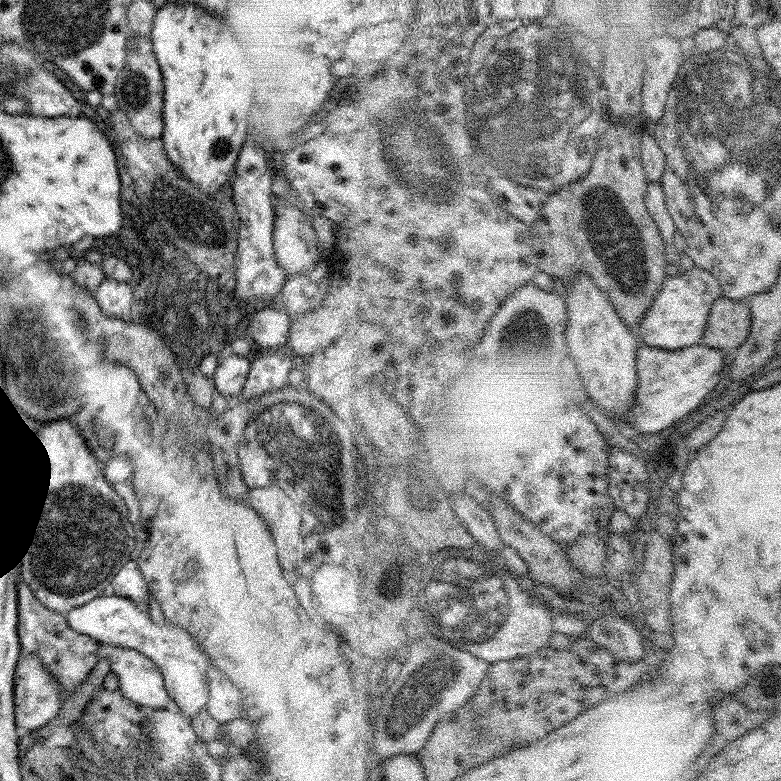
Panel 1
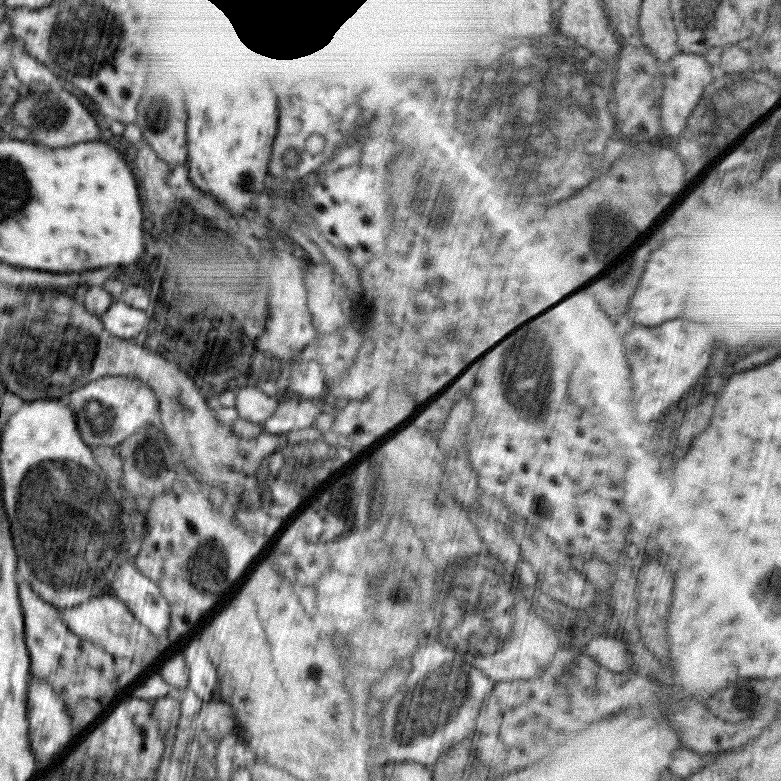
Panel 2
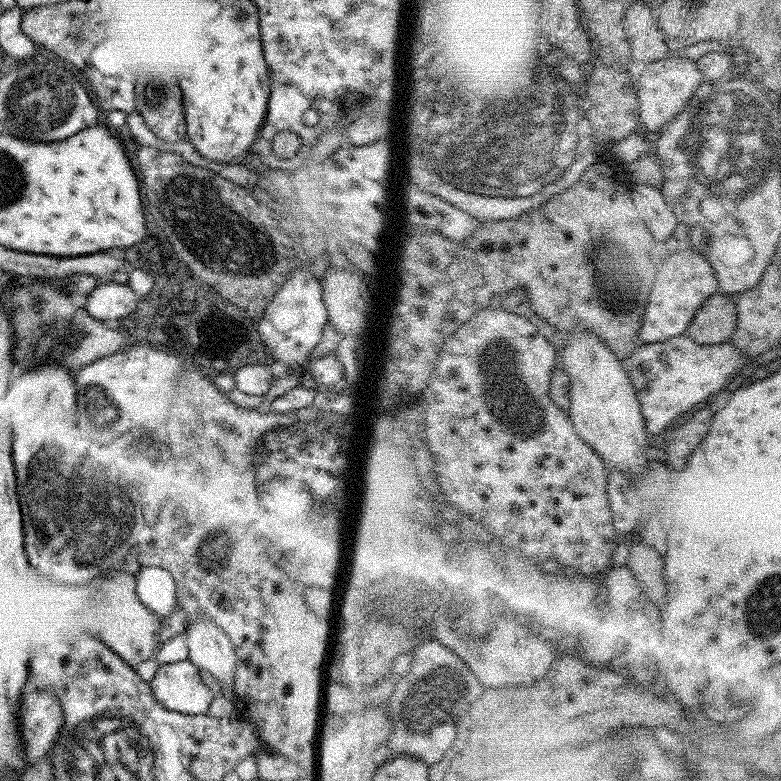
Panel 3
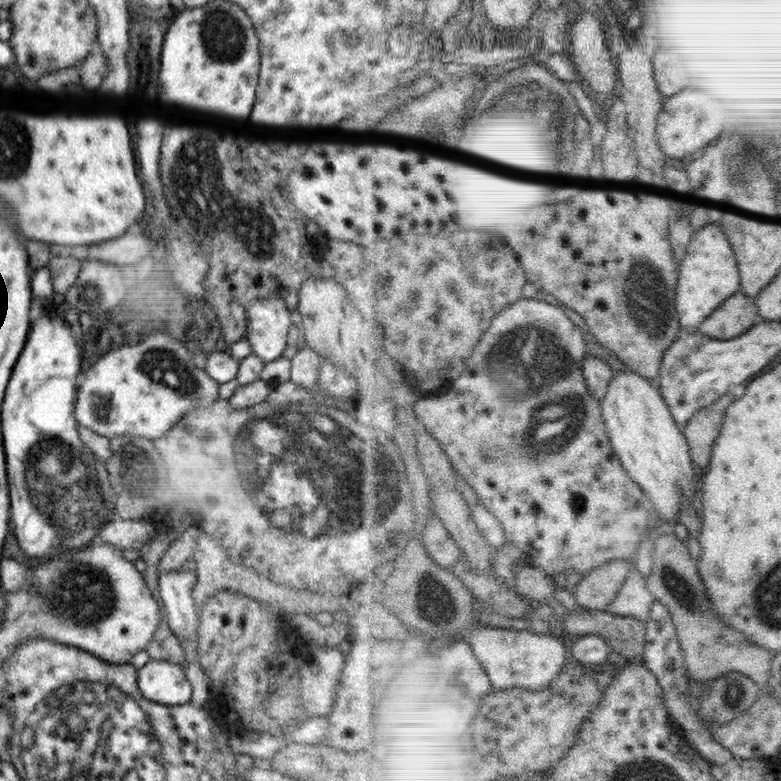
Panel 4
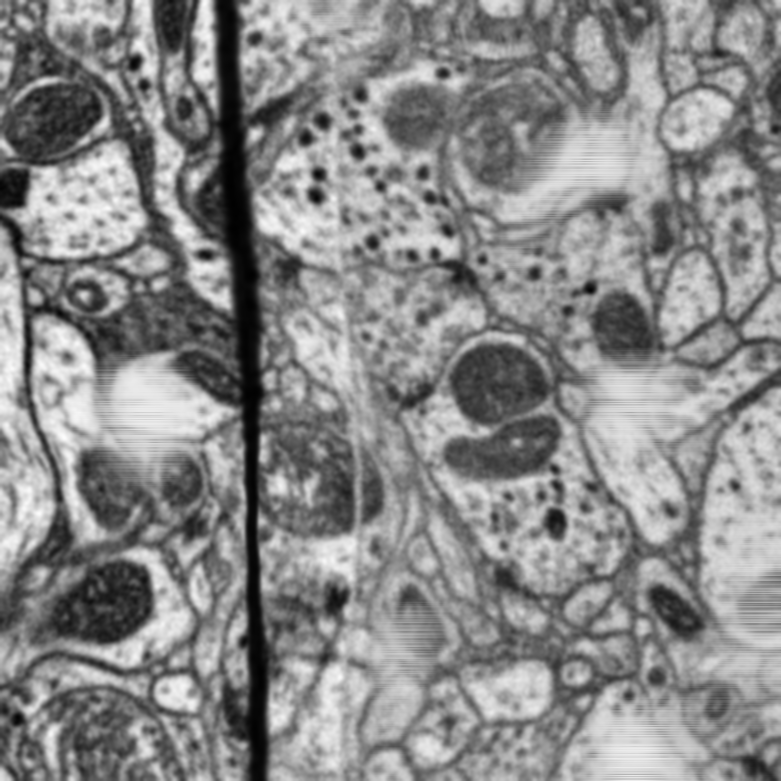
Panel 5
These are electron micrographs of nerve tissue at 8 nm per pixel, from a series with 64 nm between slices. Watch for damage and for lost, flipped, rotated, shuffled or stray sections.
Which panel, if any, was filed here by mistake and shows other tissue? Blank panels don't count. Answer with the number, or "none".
none

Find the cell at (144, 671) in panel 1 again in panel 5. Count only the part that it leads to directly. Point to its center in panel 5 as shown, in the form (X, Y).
(177, 692)

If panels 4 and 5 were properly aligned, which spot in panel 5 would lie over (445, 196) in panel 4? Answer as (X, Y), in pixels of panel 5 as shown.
(415, 227)

